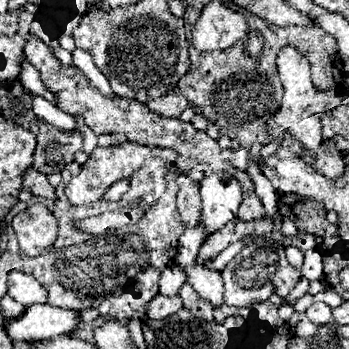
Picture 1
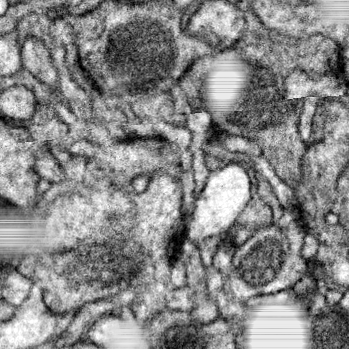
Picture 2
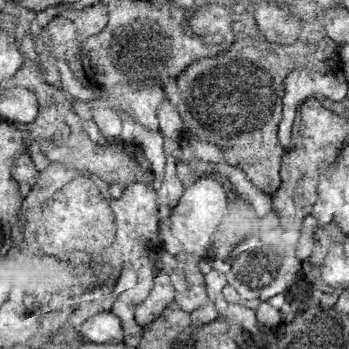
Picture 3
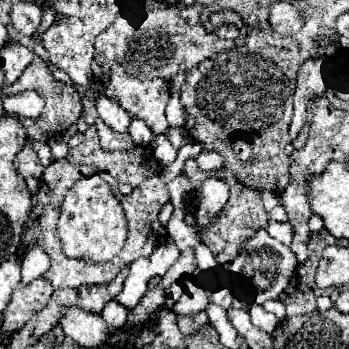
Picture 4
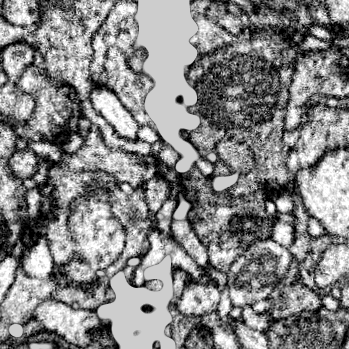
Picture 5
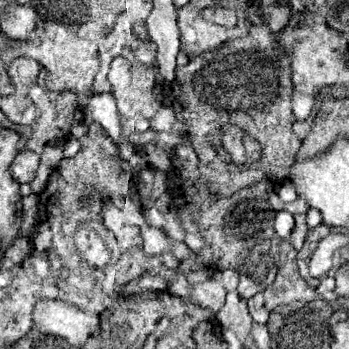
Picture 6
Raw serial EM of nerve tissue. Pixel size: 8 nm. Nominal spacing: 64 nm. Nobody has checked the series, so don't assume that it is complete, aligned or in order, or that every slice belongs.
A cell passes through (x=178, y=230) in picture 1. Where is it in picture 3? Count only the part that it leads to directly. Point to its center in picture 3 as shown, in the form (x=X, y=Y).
(x=71, y=275)

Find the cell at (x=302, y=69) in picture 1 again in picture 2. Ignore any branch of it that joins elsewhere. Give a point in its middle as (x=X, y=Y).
(x=298, y=88)

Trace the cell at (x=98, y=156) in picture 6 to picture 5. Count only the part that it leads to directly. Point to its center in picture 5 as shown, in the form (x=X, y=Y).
(x=132, y=169)

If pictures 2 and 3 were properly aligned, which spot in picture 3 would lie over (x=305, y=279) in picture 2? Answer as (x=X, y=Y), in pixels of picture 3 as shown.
(x=300, y=282)

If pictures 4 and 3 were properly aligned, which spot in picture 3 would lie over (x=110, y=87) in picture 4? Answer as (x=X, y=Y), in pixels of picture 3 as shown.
(x=103, y=89)

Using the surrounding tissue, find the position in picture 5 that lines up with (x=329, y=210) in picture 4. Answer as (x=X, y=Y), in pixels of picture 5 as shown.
(x=330, y=212)

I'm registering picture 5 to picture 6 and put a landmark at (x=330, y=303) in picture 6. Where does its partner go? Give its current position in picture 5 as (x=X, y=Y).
(x=337, y=313)

